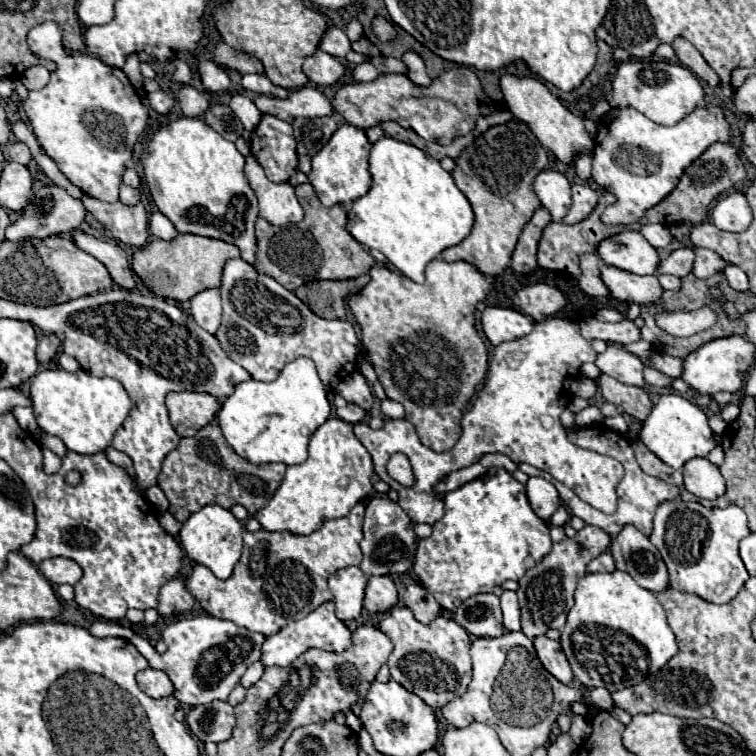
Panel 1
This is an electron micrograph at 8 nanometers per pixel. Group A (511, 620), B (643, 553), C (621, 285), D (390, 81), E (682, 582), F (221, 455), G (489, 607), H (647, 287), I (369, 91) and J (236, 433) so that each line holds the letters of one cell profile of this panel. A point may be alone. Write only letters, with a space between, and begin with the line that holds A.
A
B
C H
D I
E
F
G
J

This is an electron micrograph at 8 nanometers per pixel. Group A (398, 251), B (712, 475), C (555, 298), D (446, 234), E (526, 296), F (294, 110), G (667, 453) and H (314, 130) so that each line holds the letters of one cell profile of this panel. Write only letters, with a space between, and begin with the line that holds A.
A D
B
C E
F
G
H

